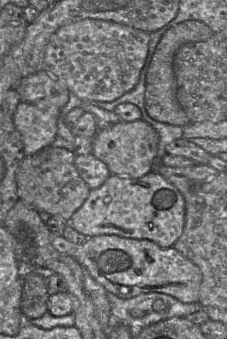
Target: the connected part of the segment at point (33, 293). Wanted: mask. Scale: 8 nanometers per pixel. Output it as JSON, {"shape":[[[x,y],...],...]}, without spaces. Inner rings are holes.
{"shape":[[[20,263],[20,277],[23,278],[23,295],[20,309],[29,320],[40,318],[48,311],[50,296],[45,282],[47,270]]]}

